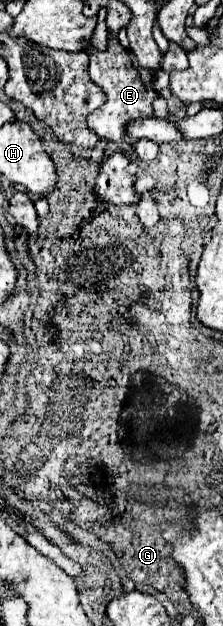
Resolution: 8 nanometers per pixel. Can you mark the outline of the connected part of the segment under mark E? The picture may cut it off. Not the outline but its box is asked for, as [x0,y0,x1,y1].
[84,33,160,141]

